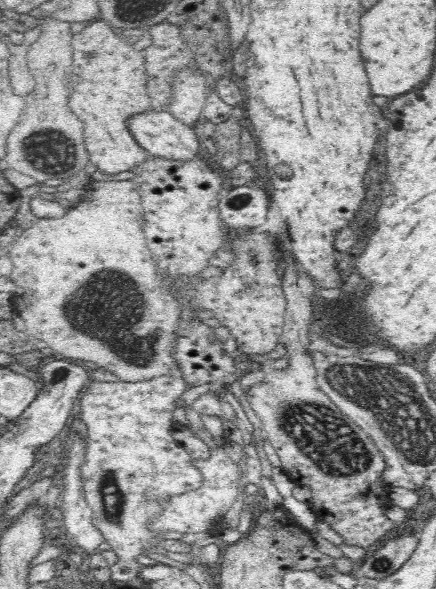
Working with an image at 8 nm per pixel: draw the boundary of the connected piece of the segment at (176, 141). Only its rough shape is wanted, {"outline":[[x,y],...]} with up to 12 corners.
{"outline":[[165,108],[129,119],[149,155],[190,163],[202,151],[195,130]]}

